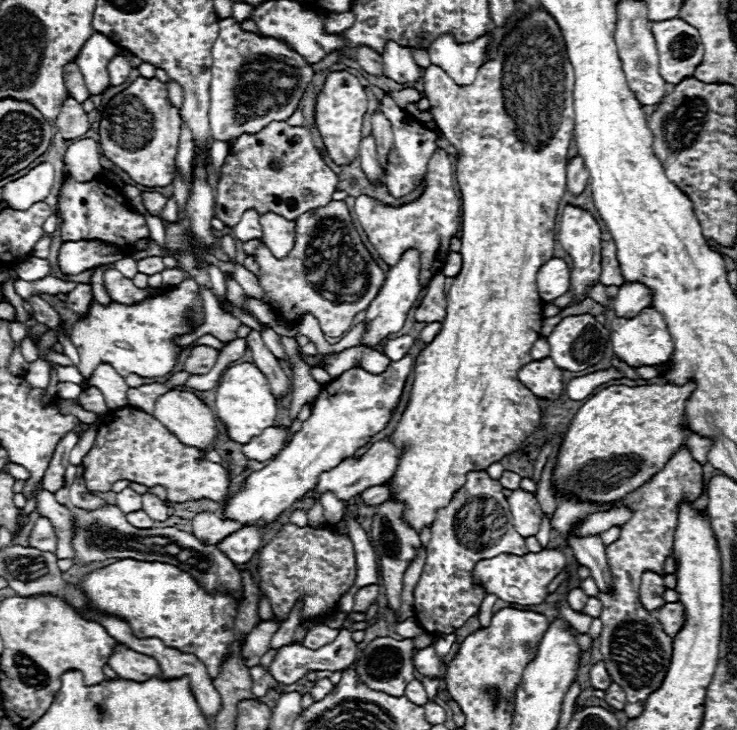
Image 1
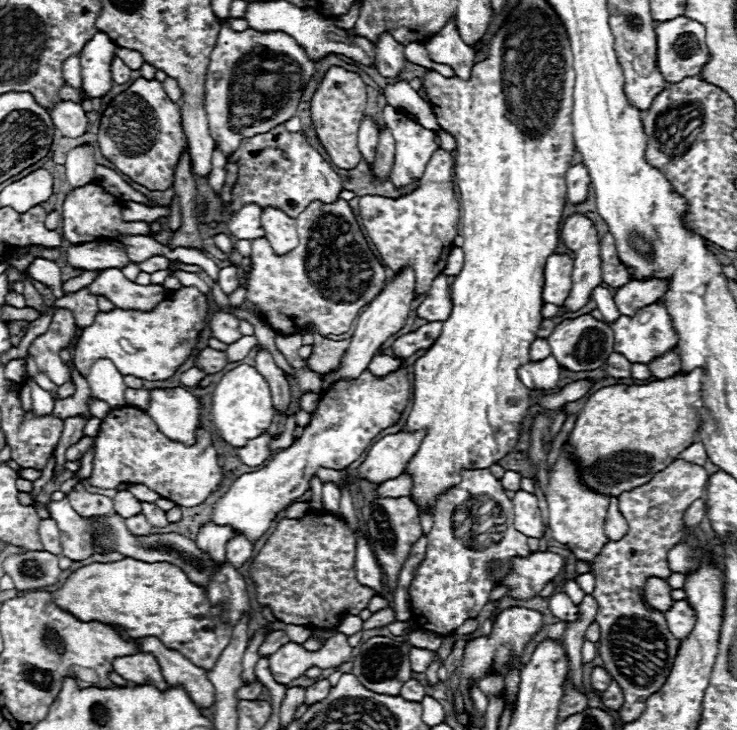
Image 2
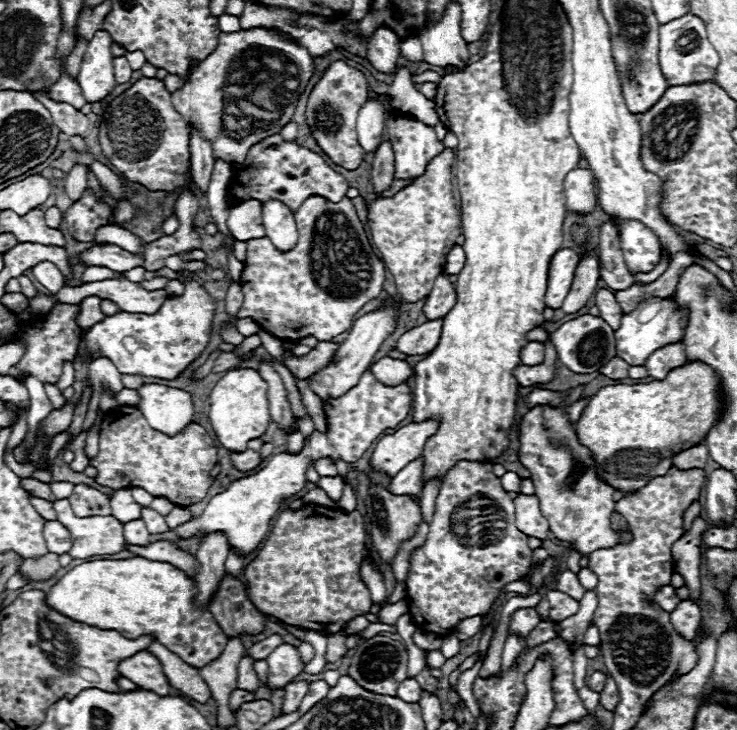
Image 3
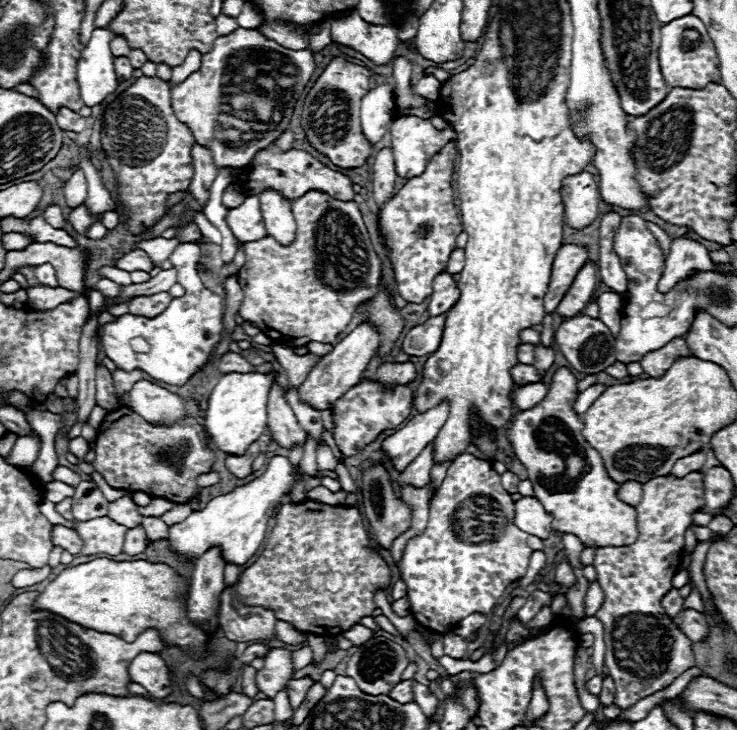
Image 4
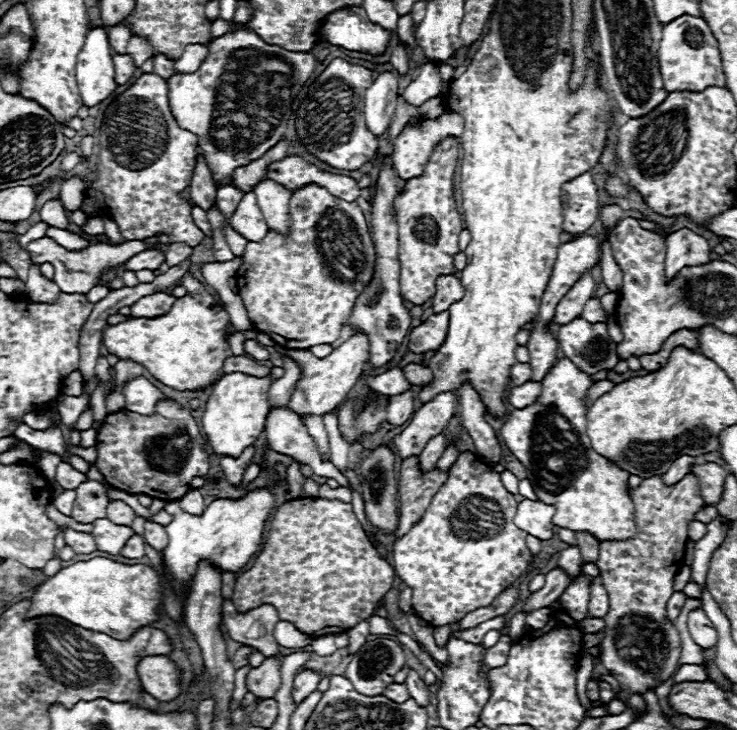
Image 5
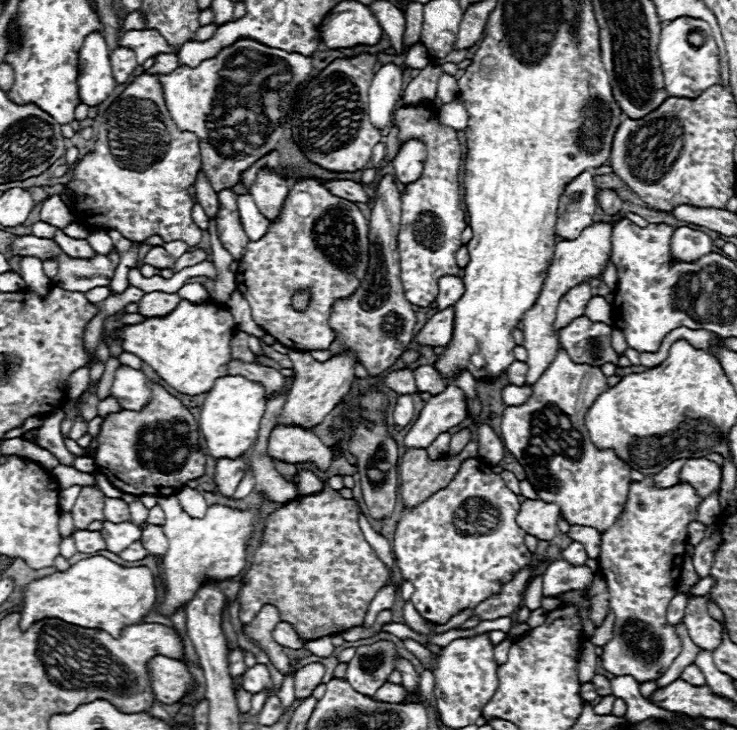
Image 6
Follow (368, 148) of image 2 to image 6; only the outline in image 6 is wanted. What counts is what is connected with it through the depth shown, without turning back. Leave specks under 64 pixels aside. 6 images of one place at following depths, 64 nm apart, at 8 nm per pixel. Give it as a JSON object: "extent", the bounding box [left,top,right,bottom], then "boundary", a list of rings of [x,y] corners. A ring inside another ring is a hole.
{"extent":[368,66,402,130],"boundary":[[[382,66],[368,88],[368,116],[376,128],[384,130],[392,122],[392,112],[402,98],[402,66]]]}

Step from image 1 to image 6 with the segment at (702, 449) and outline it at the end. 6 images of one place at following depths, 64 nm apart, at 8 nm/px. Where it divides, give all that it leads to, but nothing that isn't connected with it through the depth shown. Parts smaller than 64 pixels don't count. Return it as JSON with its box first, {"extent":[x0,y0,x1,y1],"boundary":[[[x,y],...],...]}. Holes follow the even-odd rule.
{"extent":[654,460,686,488],"boundary":[[[674,460],[674,462],[668,464],[660,474],[656,474],[656,476],[654,476],[656,486],[660,486],[660,488],[670,488],[670,486],[674,486],[674,484],[680,480],[680,470],[682,470],[684,462],[686,462],[686,460]]]}

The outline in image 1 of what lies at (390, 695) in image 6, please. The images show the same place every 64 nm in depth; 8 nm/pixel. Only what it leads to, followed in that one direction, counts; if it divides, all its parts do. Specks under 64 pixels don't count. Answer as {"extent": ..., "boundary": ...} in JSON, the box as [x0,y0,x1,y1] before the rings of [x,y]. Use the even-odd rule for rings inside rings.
{"extent":[404,680,428,706],"boundary":[[[412,680],[412,682],[406,686],[406,694],[404,694],[404,696],[406,696],[410,702],[420,704],[420,706],[424,706],[424,704],[428,702],[426,690],[424,690],[422,682],[418,682],[418,680]]]}

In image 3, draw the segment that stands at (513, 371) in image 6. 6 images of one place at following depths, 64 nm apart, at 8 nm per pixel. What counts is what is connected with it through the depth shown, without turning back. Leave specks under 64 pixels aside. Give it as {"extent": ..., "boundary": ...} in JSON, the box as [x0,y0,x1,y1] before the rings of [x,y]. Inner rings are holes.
{"extent":[514,339,556,386],"boundary":[[[550,339],[544,342],[545,345],[545,358],[542,364],[536,366],[526,366],[520,364],[514,368],[514,376],[522,386],[540,386],[546,384],[554,378],[554,364],[556,364],[556,350]]]}

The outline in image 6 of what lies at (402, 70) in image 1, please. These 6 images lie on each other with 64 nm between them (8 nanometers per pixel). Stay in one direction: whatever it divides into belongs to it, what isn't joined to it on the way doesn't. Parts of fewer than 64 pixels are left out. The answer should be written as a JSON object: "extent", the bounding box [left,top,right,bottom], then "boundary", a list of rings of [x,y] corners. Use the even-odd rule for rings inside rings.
{"extent":[320,2,384,48],"boundary":[[[340,2],[332,8],[320,24],[320,38],[328,48],[354,48],[354,46],[374,46],[382,40],[384,30],[380,28],[378,20],[372,16],[368,6],[360,2]]]}

